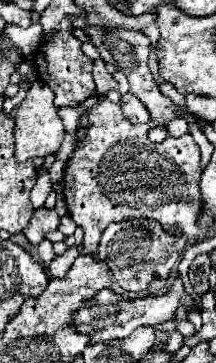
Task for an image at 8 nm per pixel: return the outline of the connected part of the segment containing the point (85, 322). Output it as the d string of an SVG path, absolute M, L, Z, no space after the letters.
M175 279L173 289L169 289L165 295L161 297L143 297L143 299L135 299L135 301L127 301L119 295L115 295L111 289L101 289L95 297L91 297L89 301L85 301L81 305L81 309L77 311L77 317L71 321L71 325L89 337L89 343L95 345L99 341L107 343L113 339L125 339L129 337L137 327L145 327L145 325L161 325L165 321L171 321L175 317L177 305L183 303L187 309L195 307L195 301L185 293L181 279Z

